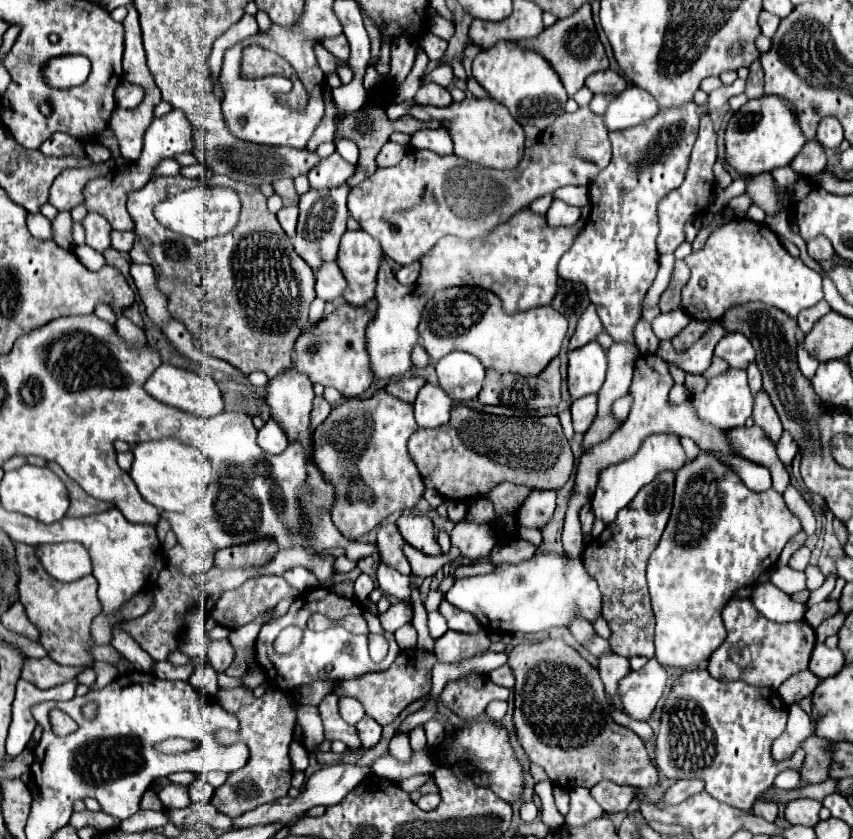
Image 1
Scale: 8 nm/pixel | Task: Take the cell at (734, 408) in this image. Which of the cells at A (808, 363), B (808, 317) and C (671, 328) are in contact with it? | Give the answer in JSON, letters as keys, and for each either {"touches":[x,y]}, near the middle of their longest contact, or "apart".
{"A":"apart","B":"apart","C":"apart"}

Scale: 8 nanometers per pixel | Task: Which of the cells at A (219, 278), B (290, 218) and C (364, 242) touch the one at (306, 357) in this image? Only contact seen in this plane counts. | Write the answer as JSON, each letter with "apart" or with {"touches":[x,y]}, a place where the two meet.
{"A":{"touches":[293,346]},"B":"apart","C":{"touches":[359,306]}}

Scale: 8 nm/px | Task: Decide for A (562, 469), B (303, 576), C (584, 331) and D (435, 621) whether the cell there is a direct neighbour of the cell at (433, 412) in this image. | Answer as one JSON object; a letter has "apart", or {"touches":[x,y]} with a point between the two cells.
{"A":{"touches":[440,425]},"B":"apart","C":"apart","D":"apart"}

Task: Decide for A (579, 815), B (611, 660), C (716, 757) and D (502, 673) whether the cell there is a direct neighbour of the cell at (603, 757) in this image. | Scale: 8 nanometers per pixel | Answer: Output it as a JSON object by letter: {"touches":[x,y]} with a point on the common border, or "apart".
{"A":{"touches":[579,786]},"B":{"touches":[601,680]},"C":{"touches":[656,767]},"D":{"touches":[513,675]}}

